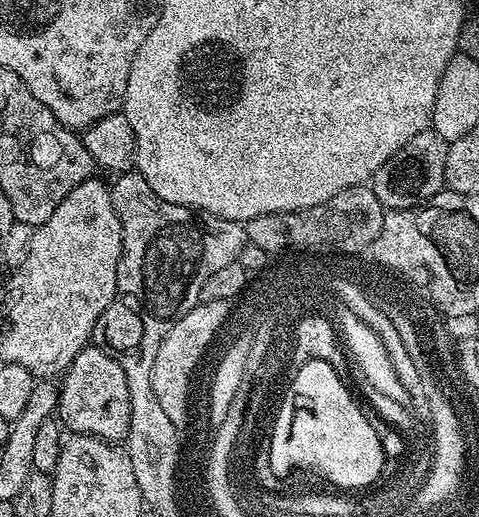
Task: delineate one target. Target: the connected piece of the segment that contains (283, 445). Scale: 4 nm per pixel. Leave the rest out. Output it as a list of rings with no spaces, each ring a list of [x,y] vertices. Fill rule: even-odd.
[[[311,359],[307,363],[309,368],[303,370],[295,387],[289,388],[289,394],[279,413],[279,426],[273,430],[272,447],[269,448],[272,467],[283,476],[290,475],[290,470],[312,470],[313,473],[328,478],[333,485],[340,486],[338,489],[343,492],[359,492],[374,486],[385,457],[380,440],[366,420],[364,407],[355,403],[354,396],[347,391],[347,386],[334,365],[323,359]]]

